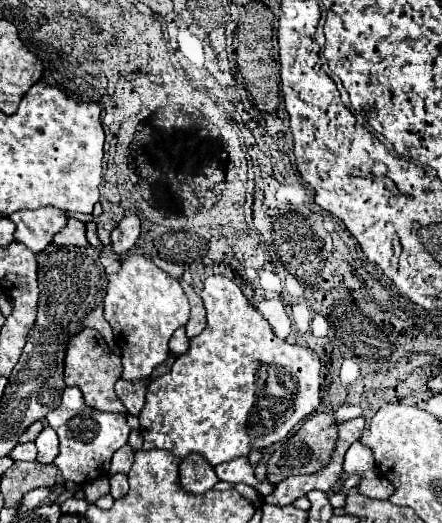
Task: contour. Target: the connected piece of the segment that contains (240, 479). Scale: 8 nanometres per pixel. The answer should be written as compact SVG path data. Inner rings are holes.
M240 457L240 459L234 459L234 461L222 463L222 465L218 465L214 471L216 471L216 475L218 475L220 481L232 484L244 483L252 485L252 487L256 487L262 495L268 495L268 493L274 491L274 485L256 481L254 469L250 463L248 463L246 457ZM262 489L266 489L266 491L262 491Z

